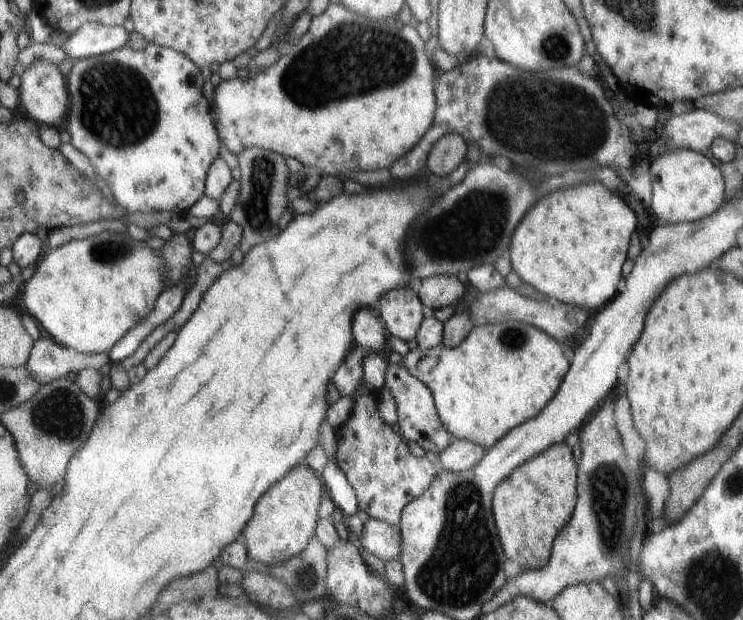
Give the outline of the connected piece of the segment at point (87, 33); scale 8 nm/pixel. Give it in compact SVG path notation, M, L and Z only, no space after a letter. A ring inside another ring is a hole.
M93 22L85 24L80 31L71 35L68 44L64 44L64 50L73 61L84 60L126 48L130 40L132 36L123 26Z

